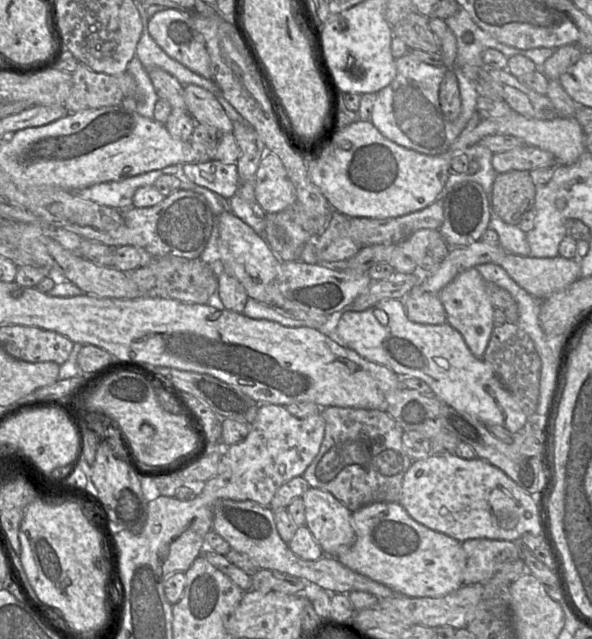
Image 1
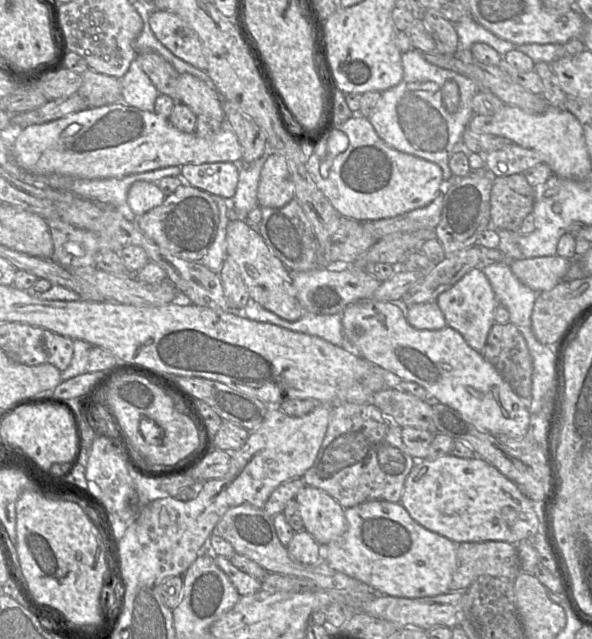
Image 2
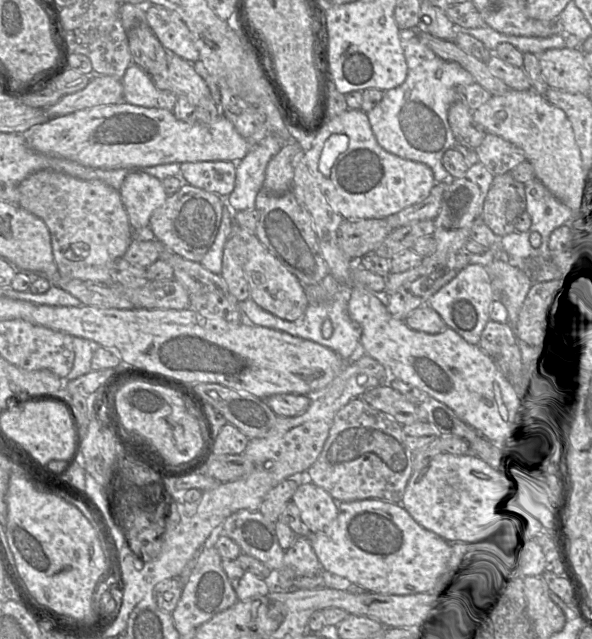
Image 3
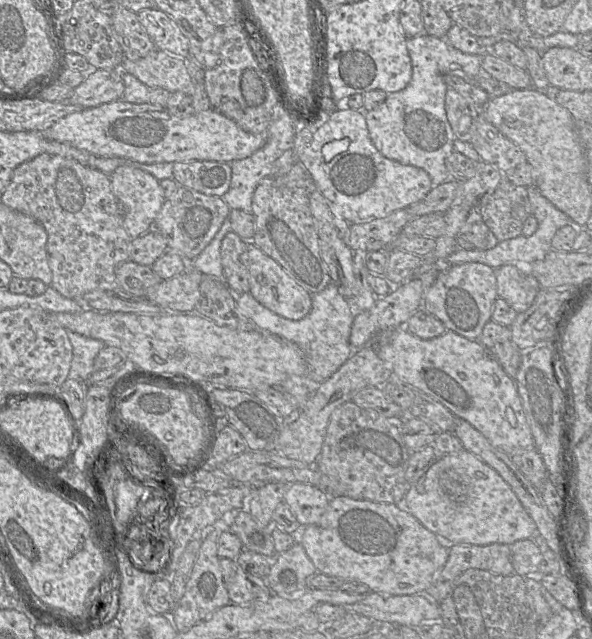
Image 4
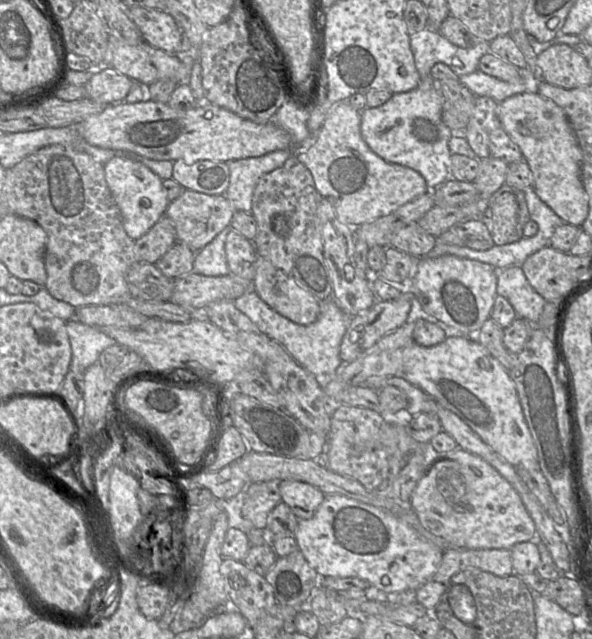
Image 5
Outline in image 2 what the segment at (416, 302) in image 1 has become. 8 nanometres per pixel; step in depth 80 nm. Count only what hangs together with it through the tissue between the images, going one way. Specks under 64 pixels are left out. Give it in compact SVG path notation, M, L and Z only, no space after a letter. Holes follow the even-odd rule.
M402 300L395 301L406 315L408 323L420 330L440 330L447 326L443 312L436 301L414 304L407 307Z

